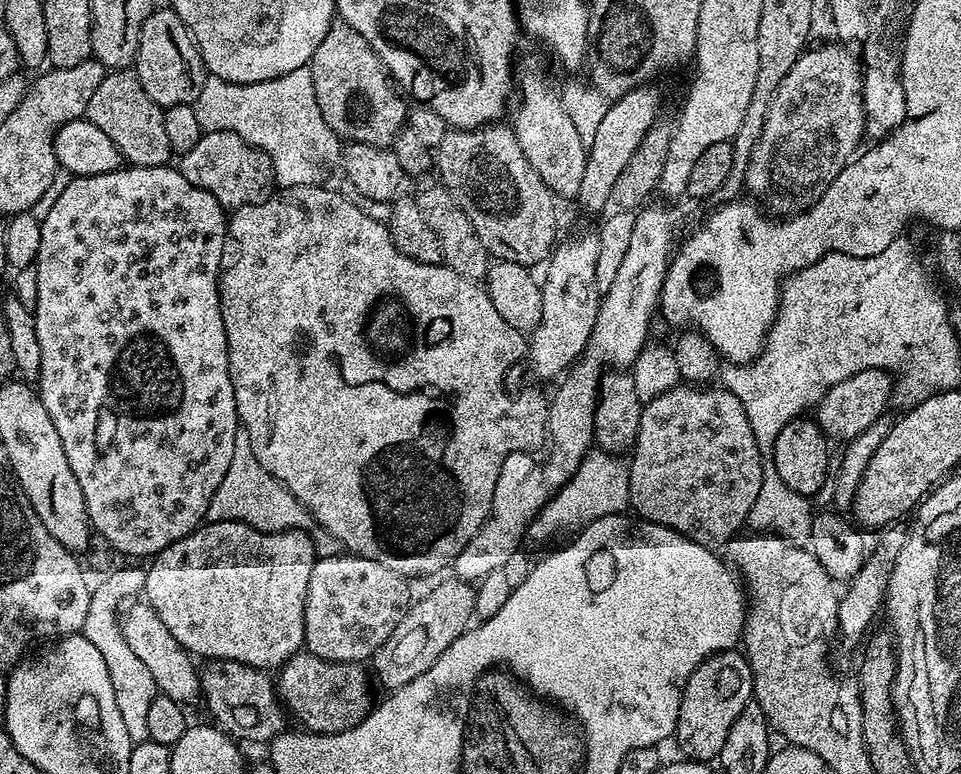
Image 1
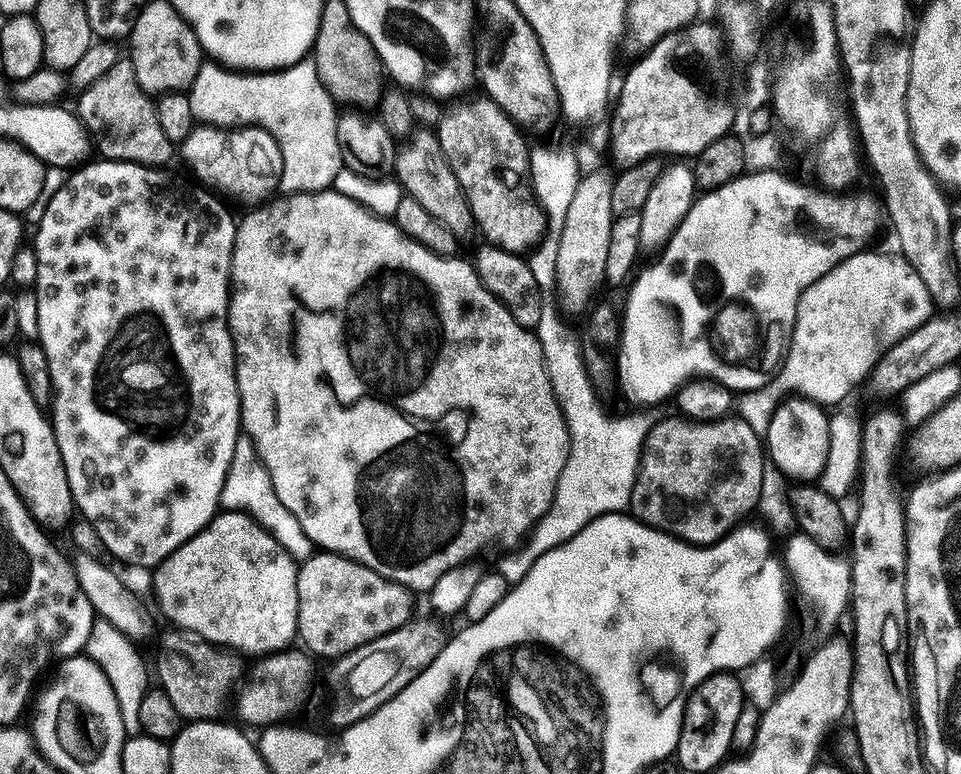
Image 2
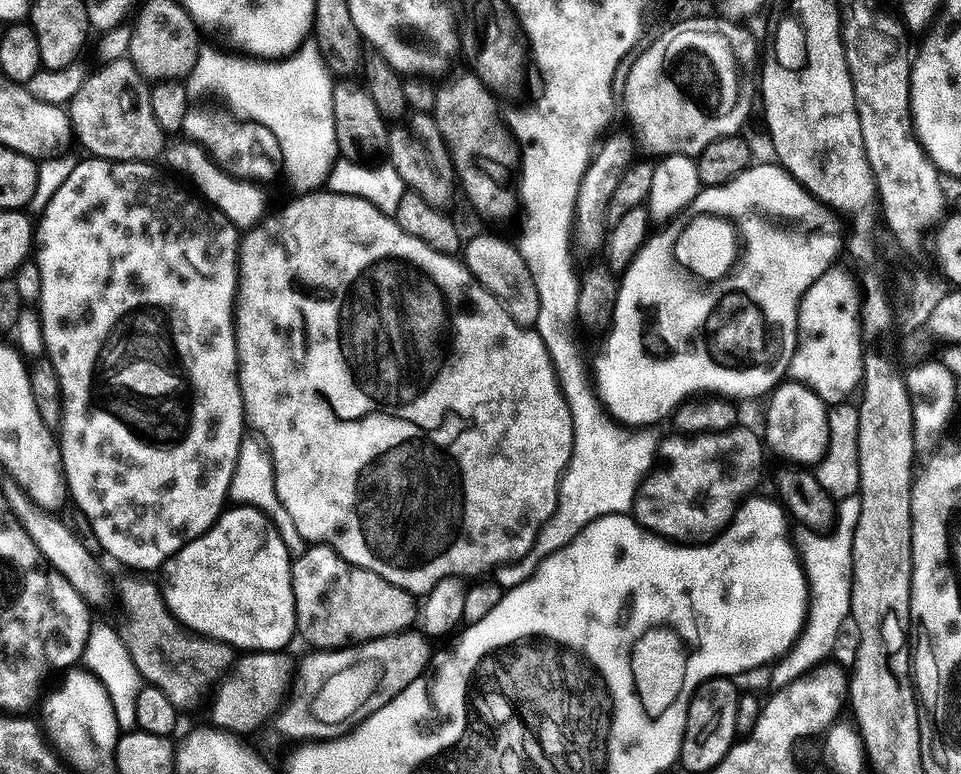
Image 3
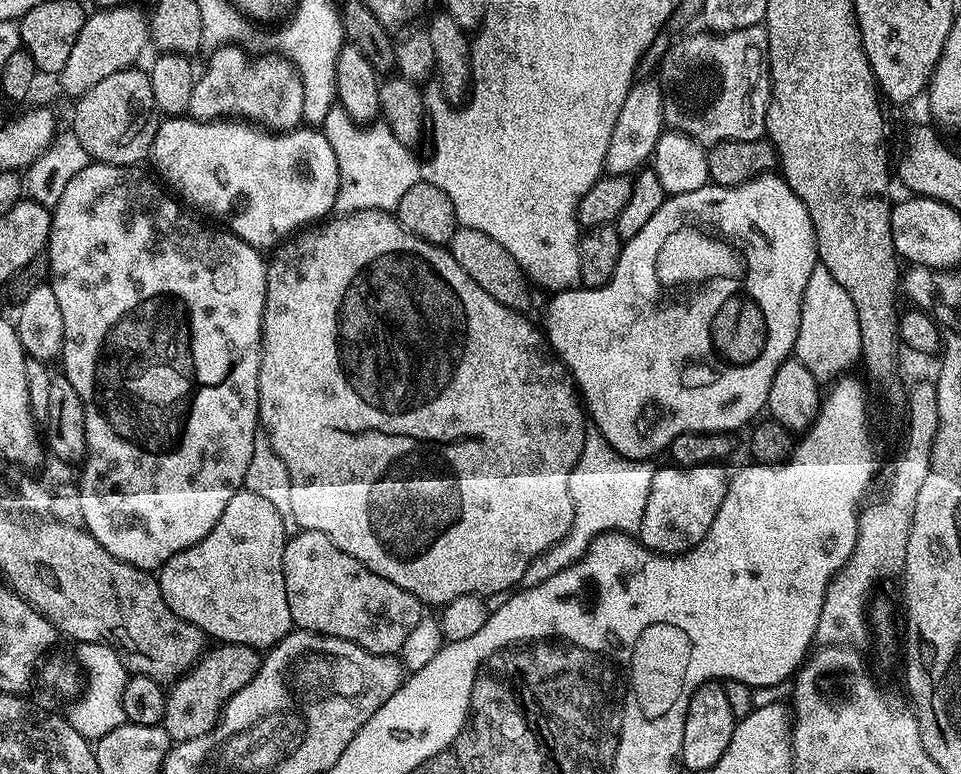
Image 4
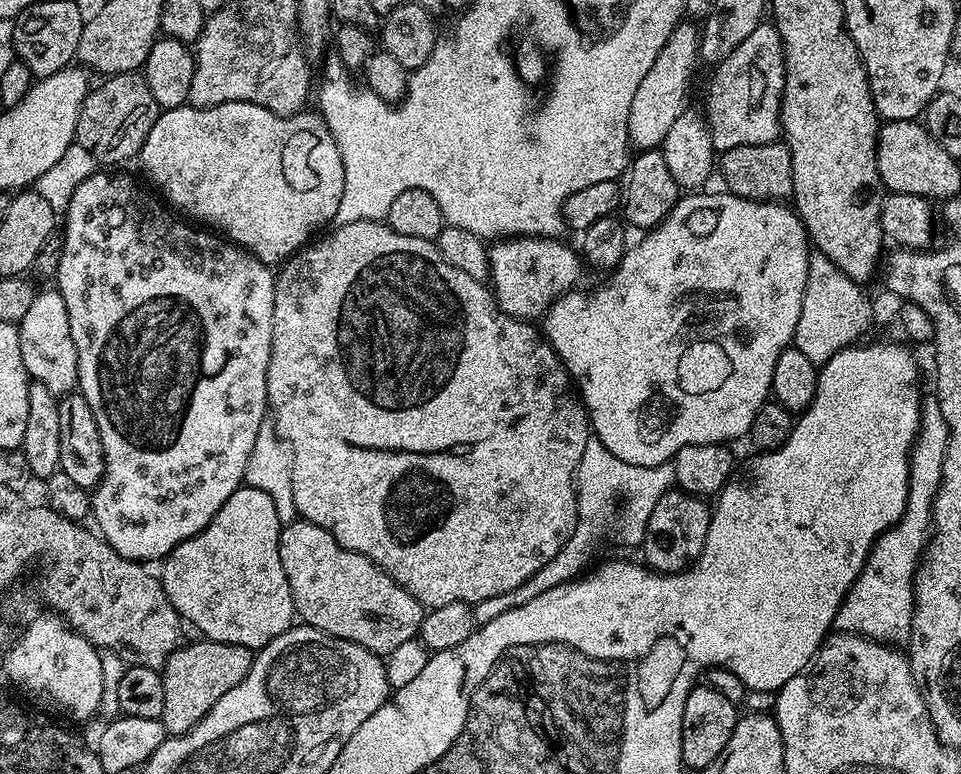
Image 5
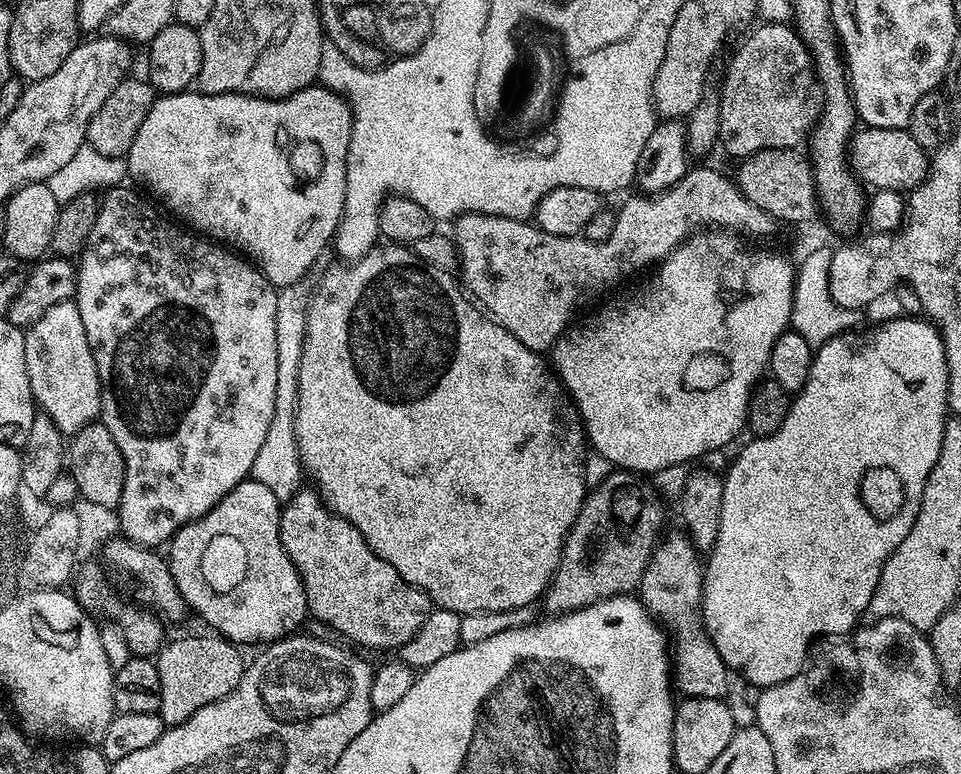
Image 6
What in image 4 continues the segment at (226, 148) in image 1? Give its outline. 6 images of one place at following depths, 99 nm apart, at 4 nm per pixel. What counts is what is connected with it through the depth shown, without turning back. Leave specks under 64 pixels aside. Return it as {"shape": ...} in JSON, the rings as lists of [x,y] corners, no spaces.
{"shape":[[[225,46],[211,53],[208,69],[196,78],[194,94],[190,94],[187,115],[201,122],[219,121],[221,118],[243,118],[248,122],[260,122],[272,112],[268,100],[303,101],[304,83],[299,73],[287,59],[267,54],[262,60],[248,60],[243,49]]]}

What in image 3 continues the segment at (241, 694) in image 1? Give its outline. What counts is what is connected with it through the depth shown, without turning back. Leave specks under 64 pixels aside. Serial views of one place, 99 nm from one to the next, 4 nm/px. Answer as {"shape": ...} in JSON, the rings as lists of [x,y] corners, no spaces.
{"shape":[[[124,574],[120,580],[120,608],[124,611],[124,621],[118,625],[118,633],[134,666],[140,671],[141,681],[147,682],[151,687],[162,690],[170,702],[174,702],[177,710],[184,710],[187,704],[192,704],[200,694],[221,679],[221,676],[234,662],[234,649],[232,645],[215,640],[209,636],[201,636],[189,632],[166,606],[161,585],[152,580],[143,580],[140,574]]]}

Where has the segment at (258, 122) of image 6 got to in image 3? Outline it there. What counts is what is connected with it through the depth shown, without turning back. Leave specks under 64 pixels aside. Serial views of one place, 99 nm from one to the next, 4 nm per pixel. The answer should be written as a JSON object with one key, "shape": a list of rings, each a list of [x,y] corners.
{"shape":[[[187,138],[176,139],[180,140],[174,141],[173,144],[171,141],[165,147],[162,153],[162,160],[165,160],[174,171],[181,172],[184,176],[189,176],[196,183],[197,190],[195,189],[195,191],[215,211],[221,212],[230,223],[235,224],[237,229],[240,230],[248,230],[264,219],[266,215],[264,192],[260,189],[263,187],[259,183],[229,174],[193,140]]]}

